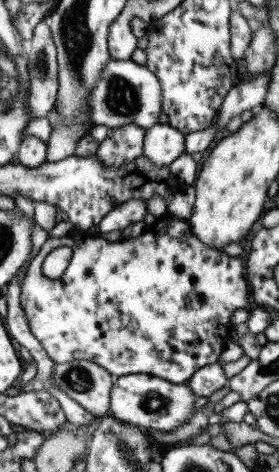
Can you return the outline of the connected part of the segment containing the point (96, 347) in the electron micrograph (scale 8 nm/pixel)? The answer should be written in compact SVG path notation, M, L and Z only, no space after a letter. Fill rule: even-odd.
M169 214L162 219L155 221L151 229L147 229L140 236L112 242L101 237L94 239L82 239L76 241L71 235L60 238L48 237L42 245L41 251L30 261L30 265L26 269L24 280L22 280L22 291L20 291L20 304L24 308L24 314L28 318L28 326L36 339L40 341L42 347L46 350L48 357L56 364L63 364L72 360L93 361L101 365L111 373L114 378L122 377L122 375L146 373L154 377L160 377L170 383L180 385L188 383L189 379L202 367L216 362L227 344L231 340L232 327L230 317L236 309L251 309L252 302L250 299L250 288L244 263L238 257L231 257L224 253L204 245L190 229L188 220L177 218ZM58 247L70 247L73 255L66 271L62 276L56 279L50 279L42 274L42 263L44 259Z

